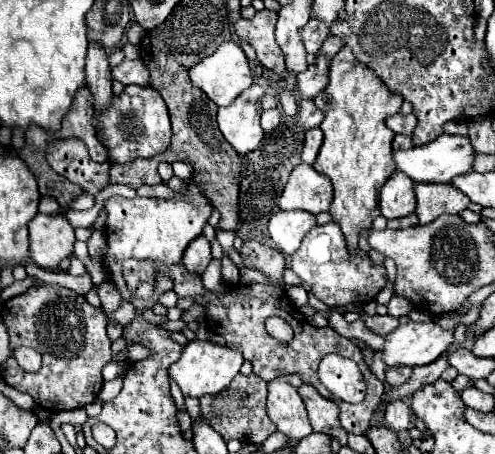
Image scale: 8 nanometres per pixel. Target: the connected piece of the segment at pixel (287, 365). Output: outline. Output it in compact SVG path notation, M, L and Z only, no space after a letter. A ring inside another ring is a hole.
M250 239L250 241L246 241L242 245L240 257L242 257L242 265L244 267L250 267L250 269L256 269L256 271L264 273L268 277L268 281L266 283L250 283L244 277L240 277L238 285L228 285L224 291L214 293L214 291L204 289L200 275L194 275L192 271L186 271L186 267L182 267L182 263L176 263L176 265L168 267L168 273L170 273L172 281L174 281L176 295L178 297L192 297L198 305L202 305L206 309L206 319L208 319L212 331L222 335L226 339L228 347L238 349L244 355L244 359L252 363L254 373L258 377L262 377L264 381L272 381L278 375L296 373L296 375L302 377L304 383L314 385L318 389L318 393L322 393L324 397L330 397L330 393L320 383L318 373L316 373L322 357L328 355L328 353L336 353L336 355L342 355L342 357L348 357L348 359L356 361L360 371L362 371L362 375L364 375L364 379L366 379L366 385L368 385L366 399L362 403L356 403L356 405L350 405L350 403L340 401L340 399L334 399L334 401L340 407L340 423L342 423L342 427L348 433L358 433L358 435L364 433L370 427L370 421L372 421L372 415L374 415L374 407L378 407L378 403L382 403L380 397L384 393L384 383L378 381L372 375L372 371L368 369L368 365L362 359L362 353L358 351L358 347L350 339L334 333L330 327L324 327L324 329L312 327L306 321L306 317L300 313L300 309L294 307L288 301L286 291L282 287L276 287L276 283L282 283L282 275L284 275L284 269L286 269L286 259L284 259L284 255L278 249L266 247L266 245ZM270 315L286 317L288 325L294 329L294 339L290 343L276 341L274 337L268 335L268 331L264 329L264 321Z

